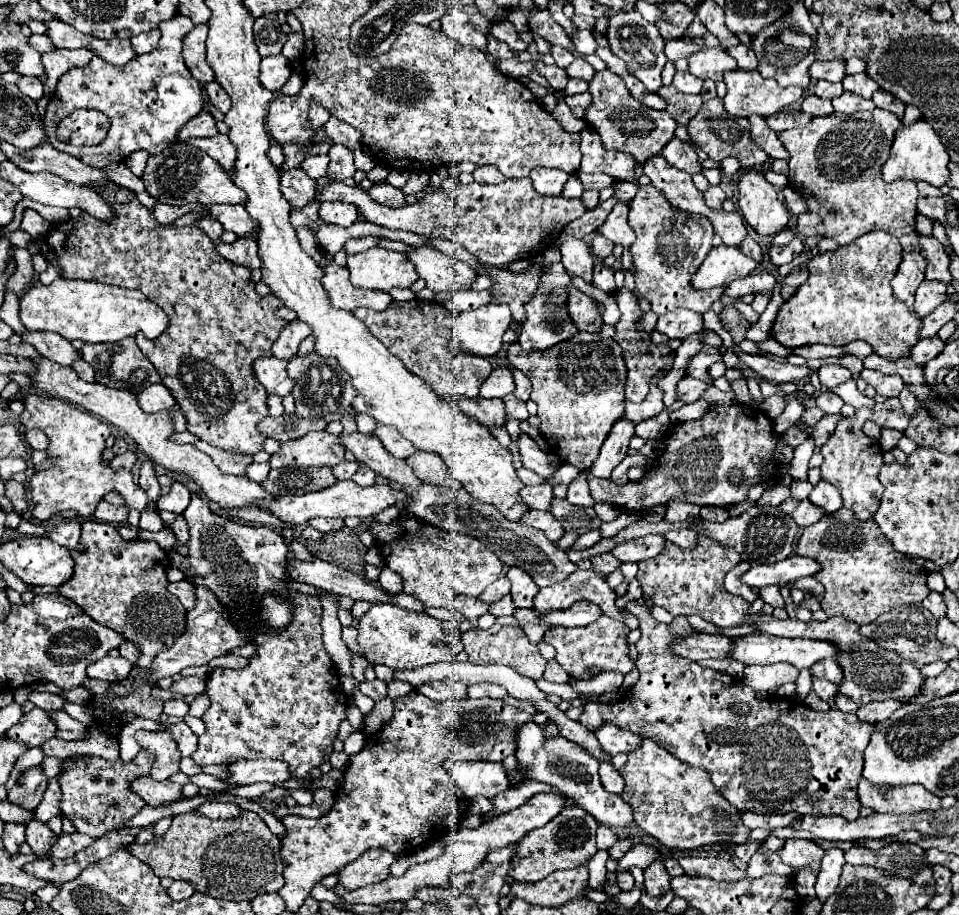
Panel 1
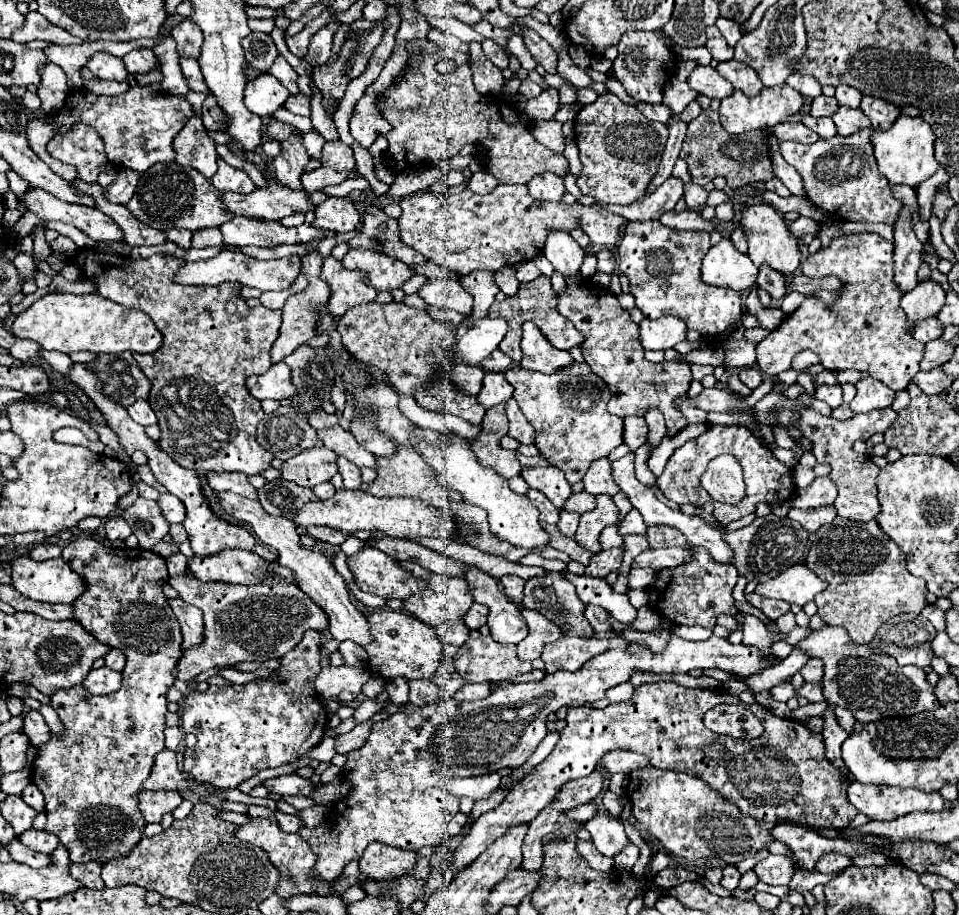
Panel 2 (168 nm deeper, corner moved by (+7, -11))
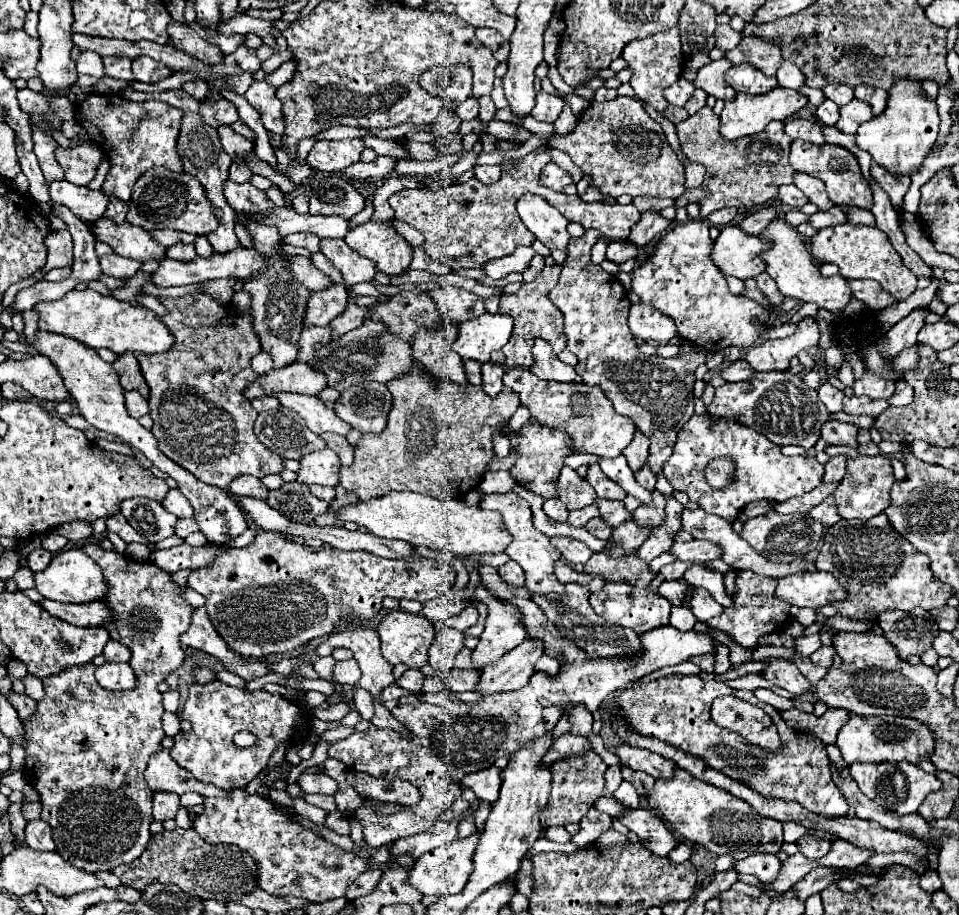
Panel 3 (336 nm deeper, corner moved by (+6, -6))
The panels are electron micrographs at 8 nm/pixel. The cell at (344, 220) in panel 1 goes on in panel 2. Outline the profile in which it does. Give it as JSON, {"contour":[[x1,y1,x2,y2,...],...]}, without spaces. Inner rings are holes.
{"contour":[[329,197,317,205,311,225,333,233,347,233,359,225,359,211,347,197]]}

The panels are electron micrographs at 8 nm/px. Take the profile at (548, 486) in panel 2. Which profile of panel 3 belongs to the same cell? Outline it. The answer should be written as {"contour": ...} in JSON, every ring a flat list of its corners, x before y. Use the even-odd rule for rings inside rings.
{"contour":[[568,466,562,468,556,488,558,488,558,494,560,494,558,498,562,502,566,502,568,510,580,510,584,506,594,504,594,500,596,500,596,492,586,482,586,478,578,476,576,470,572,470]]}

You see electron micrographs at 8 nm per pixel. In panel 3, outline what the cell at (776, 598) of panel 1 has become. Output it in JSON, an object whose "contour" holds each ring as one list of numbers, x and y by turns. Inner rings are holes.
{"contour":[[750,570,738,572,736,576,736,588,732,594,734,600,734,608,724,608,722,614,708,618,706,626,722,630,726,636,730,636,738,646,750,650,758,644,758,640,766,634,778,632,786,626,786,622,790,620,790,604,786,604,784,600,778,600,774,596,774,588,777,581,772,578,766,578]]}

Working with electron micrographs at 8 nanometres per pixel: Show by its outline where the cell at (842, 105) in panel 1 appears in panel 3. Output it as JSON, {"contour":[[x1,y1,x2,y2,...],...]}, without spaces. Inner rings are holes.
{"contour":[[852,100,850,104,842,106,840,108,840,120,836,122,836,128,846,132,846,134,856,134,858,126,866,120,870,120,874,114,872,114,872,108,870,104,866,102,860,102,860,100]]}

